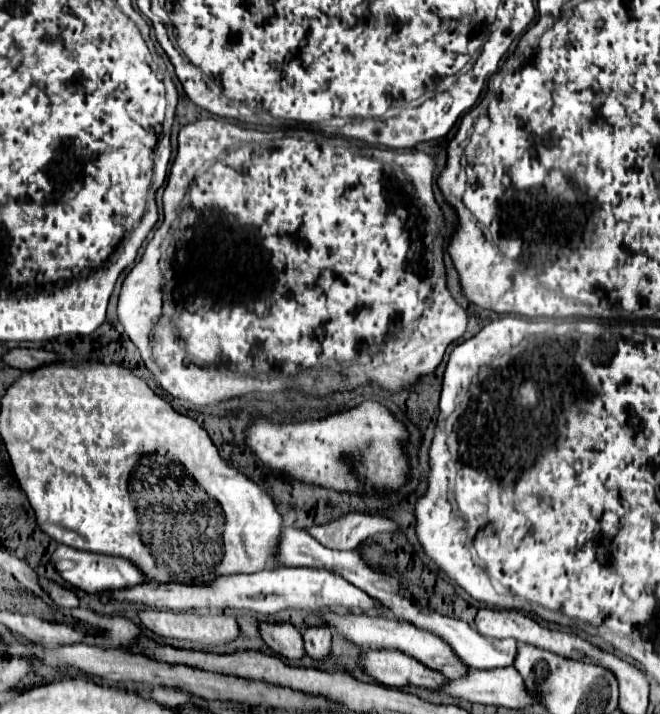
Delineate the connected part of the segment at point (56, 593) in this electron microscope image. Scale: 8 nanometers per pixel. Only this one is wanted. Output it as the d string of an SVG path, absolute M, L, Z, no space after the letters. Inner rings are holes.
M40 579L40 587L52 597L54 603L58 603L58 607L64 607L64 609L78 607L78 597L74 591L66 589L62 585L56 585L54 581L48 581L48 579Z

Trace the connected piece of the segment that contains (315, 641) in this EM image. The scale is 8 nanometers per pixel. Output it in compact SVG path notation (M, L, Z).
M310 627L304 631L304 647L310 659L328 661L330 659L330 629Z

